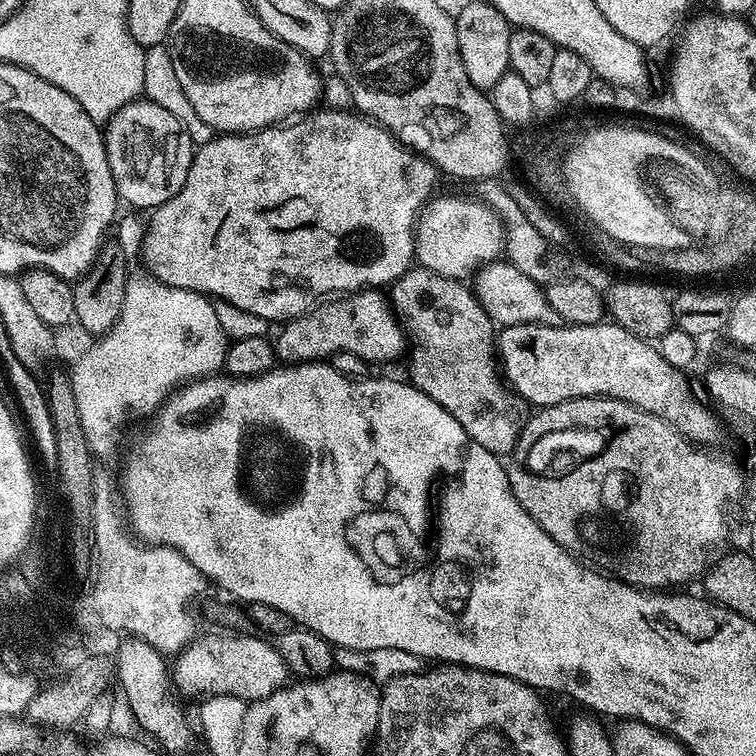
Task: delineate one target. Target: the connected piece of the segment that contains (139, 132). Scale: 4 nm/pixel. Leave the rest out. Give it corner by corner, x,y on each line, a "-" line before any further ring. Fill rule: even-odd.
147,100
132,101
112,116
104,133
107,162
110,163
110,172
114,177
117,197
123,203
128,202
136,207
133,208
136,210
144,210
140,208
152,210
181,192
193,162
196,145
184,124
174,117
170,110
165,110
162,106

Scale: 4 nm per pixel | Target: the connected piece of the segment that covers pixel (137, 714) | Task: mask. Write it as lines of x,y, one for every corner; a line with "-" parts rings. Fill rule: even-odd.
124,638
119,641
115,679
124,691
124,700
134,719
144,732
153,736
155,747
168,752
184,752
192,744
192,728
182,705
172,693
172,680
168,677
168,664
163,652
146,641

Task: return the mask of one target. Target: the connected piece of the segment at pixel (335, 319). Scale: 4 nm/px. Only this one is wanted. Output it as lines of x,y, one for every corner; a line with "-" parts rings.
361,290
317,303
304,315
287,321
281,328
284,329
274,336
276,359
288,366
324,362
339,352
358,354
369,362
392,360
406,348
400,321
385,293
380,290

